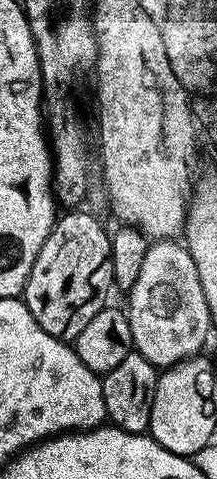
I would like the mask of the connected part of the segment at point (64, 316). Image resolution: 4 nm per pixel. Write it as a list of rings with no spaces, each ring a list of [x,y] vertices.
[[[67,210],[65,212],[67,215],[63,219],[61,216],[55,222],[28,273],[24,292],[26,308],[28,313],[32,313],[32,317],[36,317],[36,325],[40,325],[40,329],[44,329],[44,333],[63,341],[73,341],[80,333],[80,329],[84,329],[84,325],[88,325],[88,321],[92,321],[92,317],[96,317],[96,313],[102,310],[107,302],[106,294],[112,291],[114,282],[112,261],[110,260],[111,232],[105,231],[94,216],[82,210]]]

